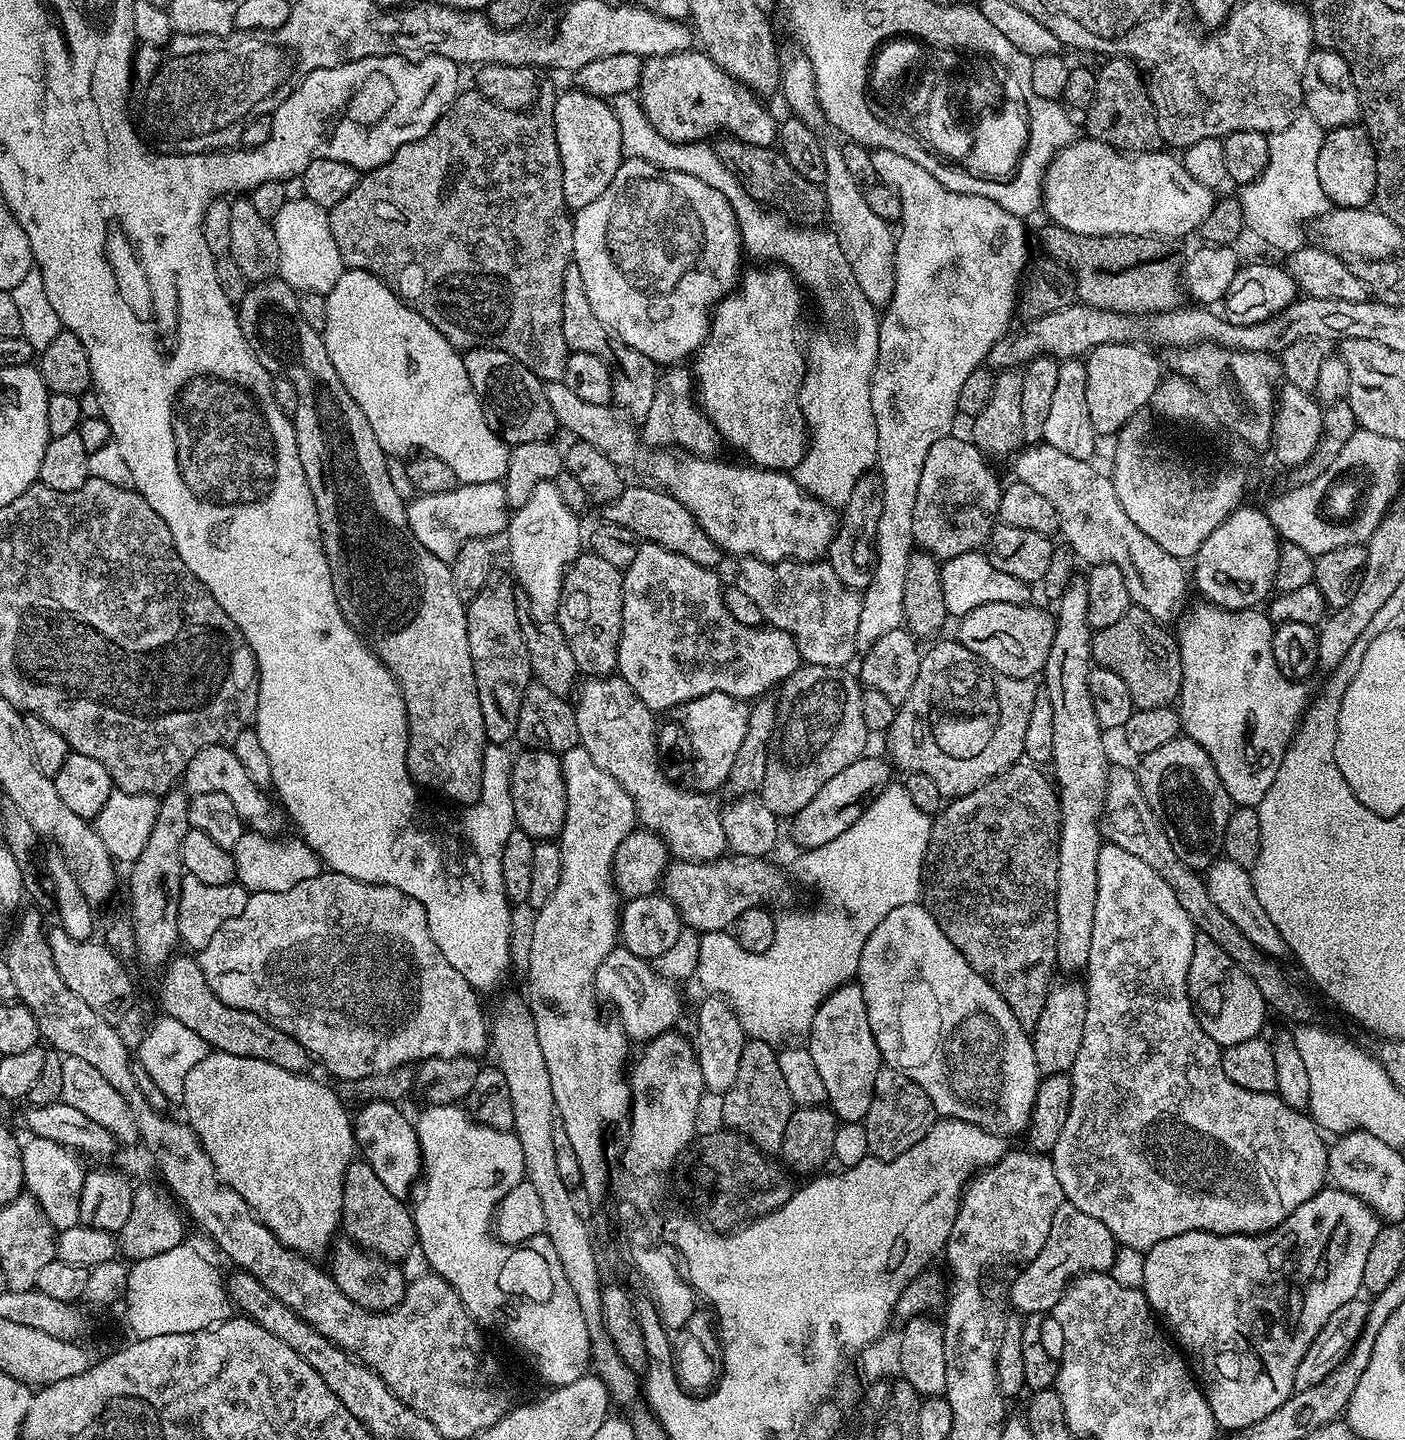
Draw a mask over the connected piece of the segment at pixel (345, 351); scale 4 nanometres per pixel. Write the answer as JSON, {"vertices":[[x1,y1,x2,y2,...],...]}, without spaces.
{"vertices":[[348,268,344,271,338,278,338,286,334,286,334,290,330,290,327,297,326,326,322,333,326,354,330,354,330,362,334,362,334,370,338,370,338,378,342,382,342,386,346,386,346,394,350,394,350,398,354,398,354,402,358,402,362,414,366,414,366,422,370,422,370,430,374,430,374,438,378,438,378,446,382,446,384,453,389,457,404,458,409,454,423,454,442,458,442,462,446,462,446,466,450,466,450,470,454,470,460,484,503,481,508,469,509,445,501,440,497,432,490,430,480,405,481,397,477,396,472,389,472,383,466,374,463,355,456,347,435,326,426,322,426,318,421,316,416,309,408,307,380,277,364,272,361,268]]}

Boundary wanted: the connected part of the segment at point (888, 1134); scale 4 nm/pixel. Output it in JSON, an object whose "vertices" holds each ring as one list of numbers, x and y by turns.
{"vertices":[[882,1066,875,1078,874,1098,867,1118,862,1122,866,1130,868,1153,880,1161,892,1161,915,1142,921,1141,937,1120,933,1103,926,1092,900,1071]]}

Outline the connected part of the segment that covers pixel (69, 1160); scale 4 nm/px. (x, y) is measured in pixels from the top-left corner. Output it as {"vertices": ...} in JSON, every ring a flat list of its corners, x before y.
{"vertices":[[40,1137,30,1138,23,1143,22,1168,24,1185,42,1206,42,1214,57,1232,70,1230,70,1226,80,1223,80,1199,85,1165,80,1165,81,1157,71,1148,63,1148,58,1142,50,1142]]}

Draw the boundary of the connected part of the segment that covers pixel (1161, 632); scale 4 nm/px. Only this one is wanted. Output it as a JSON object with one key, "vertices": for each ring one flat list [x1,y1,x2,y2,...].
{"vertices":[[1135,606,1128,608,1118,622,1111,626,1095,629,1092,638,1092,658,1099,667,1106,670,1114,670,1122,682,1130,689,1130,698,1137,709,1166,707,1175,705,1180,698,1182,686,1182,658,1180,657,1180,645,1177,637,1168,633,1169,629,1160,624,1146,610]]}

